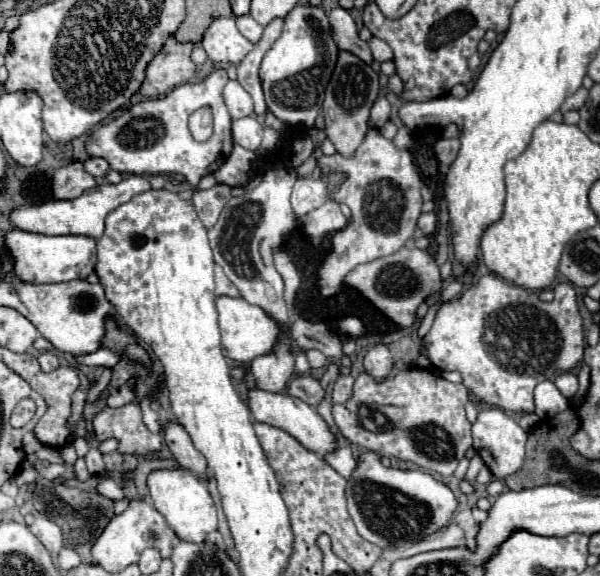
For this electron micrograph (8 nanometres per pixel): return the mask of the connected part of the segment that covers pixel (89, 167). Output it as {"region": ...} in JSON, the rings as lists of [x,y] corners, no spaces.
{"region":[[[87,159],[85,163],[83,163],[83,167],[85,167],[85,171],[87,173],[91,173],[93,177],[105,177],[105,173],[109,171],[109,165],[107,165],[107,161],[103,161],[103,159]]]}

